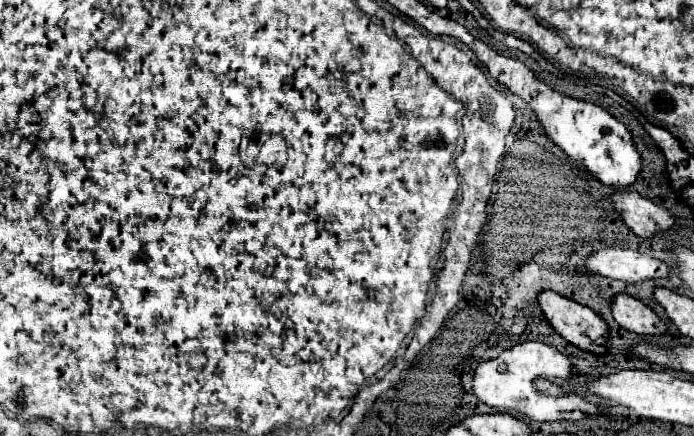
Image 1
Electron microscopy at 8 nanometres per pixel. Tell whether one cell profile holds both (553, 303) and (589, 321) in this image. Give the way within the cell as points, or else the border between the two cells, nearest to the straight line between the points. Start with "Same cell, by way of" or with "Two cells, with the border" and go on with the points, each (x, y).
Same cell, by way of (572, 316)

